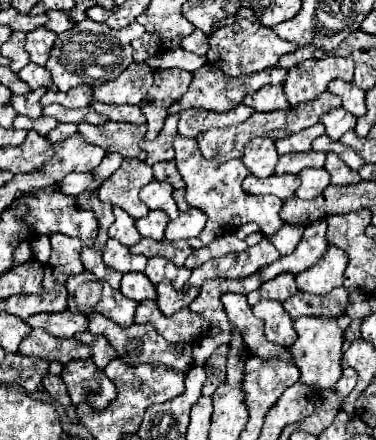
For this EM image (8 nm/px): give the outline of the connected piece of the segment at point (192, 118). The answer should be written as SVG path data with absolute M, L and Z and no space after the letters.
M239 104L233 108L233 112L207 112L207 110L185 110L179 118L179 134L187 138L199 136L199 132L205 132L209 128L225 128L229 124L239 124L247 120L255 110Z

